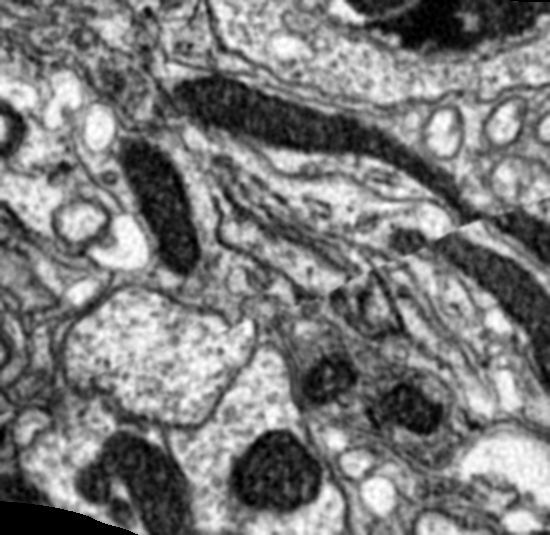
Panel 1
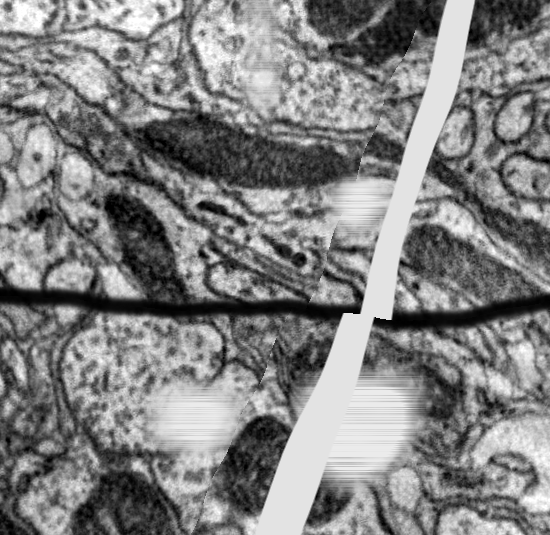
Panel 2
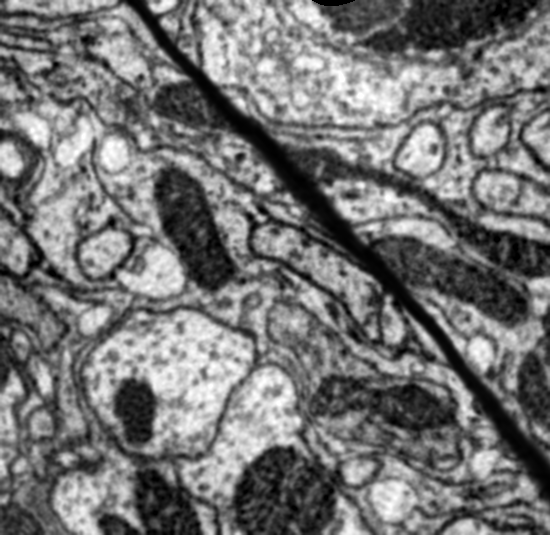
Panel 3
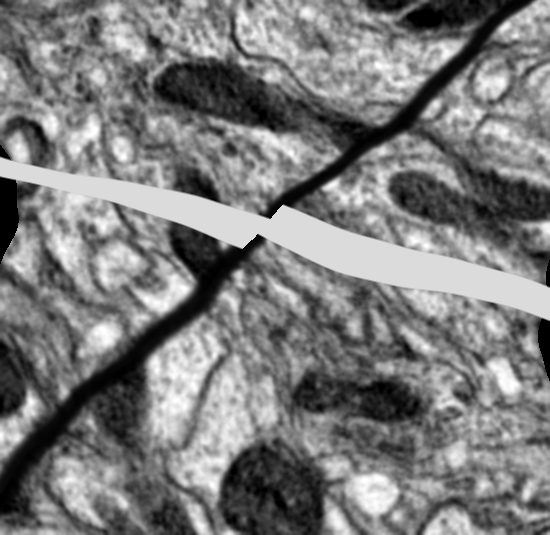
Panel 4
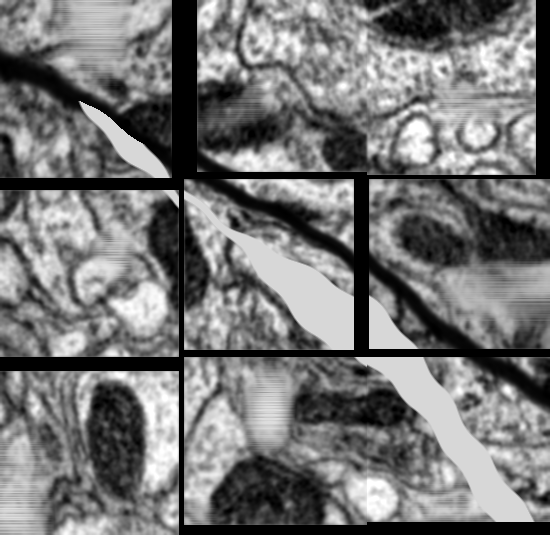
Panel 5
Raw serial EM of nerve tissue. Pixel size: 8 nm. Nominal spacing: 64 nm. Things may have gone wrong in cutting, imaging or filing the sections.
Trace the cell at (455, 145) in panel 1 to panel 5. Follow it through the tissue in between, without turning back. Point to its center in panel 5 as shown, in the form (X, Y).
(415, 145)

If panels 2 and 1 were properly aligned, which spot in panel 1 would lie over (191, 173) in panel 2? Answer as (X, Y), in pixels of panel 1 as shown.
(208, 128)

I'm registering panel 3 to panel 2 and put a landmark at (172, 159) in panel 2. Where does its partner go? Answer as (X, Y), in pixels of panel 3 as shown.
(208, 118)

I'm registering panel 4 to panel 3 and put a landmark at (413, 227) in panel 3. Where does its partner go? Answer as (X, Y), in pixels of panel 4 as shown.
(428, 164)

